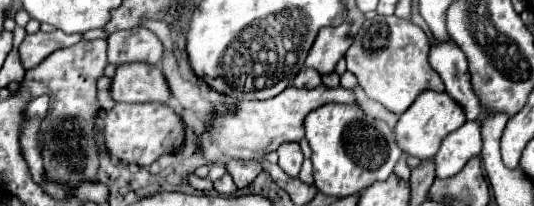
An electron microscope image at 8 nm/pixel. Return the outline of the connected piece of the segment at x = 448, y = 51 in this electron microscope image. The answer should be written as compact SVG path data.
M452 40L436 42L436 44L432 44L430 64L440 74L442 82L446 86L446 94L450 94L450 98L454 98L454 102L458 102L462 106L466 120L468 122L478 120L478 116L482 114L482 108L480 108L478 96L472 90L468 62L466 62L466 56L462 54L462 50Z

